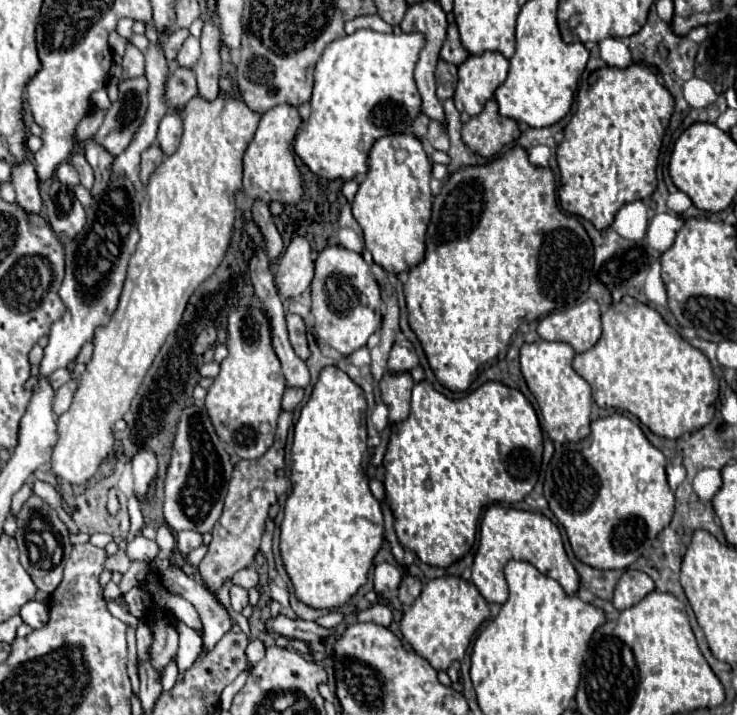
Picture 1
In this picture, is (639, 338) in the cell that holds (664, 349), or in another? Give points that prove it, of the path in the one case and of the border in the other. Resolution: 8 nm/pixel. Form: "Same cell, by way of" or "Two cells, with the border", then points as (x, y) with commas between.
Same cell, by way of (650, 351)

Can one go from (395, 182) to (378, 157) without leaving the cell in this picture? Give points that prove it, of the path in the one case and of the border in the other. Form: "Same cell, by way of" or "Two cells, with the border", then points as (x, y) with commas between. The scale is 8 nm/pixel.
Same cell, by way of (388, 182)

